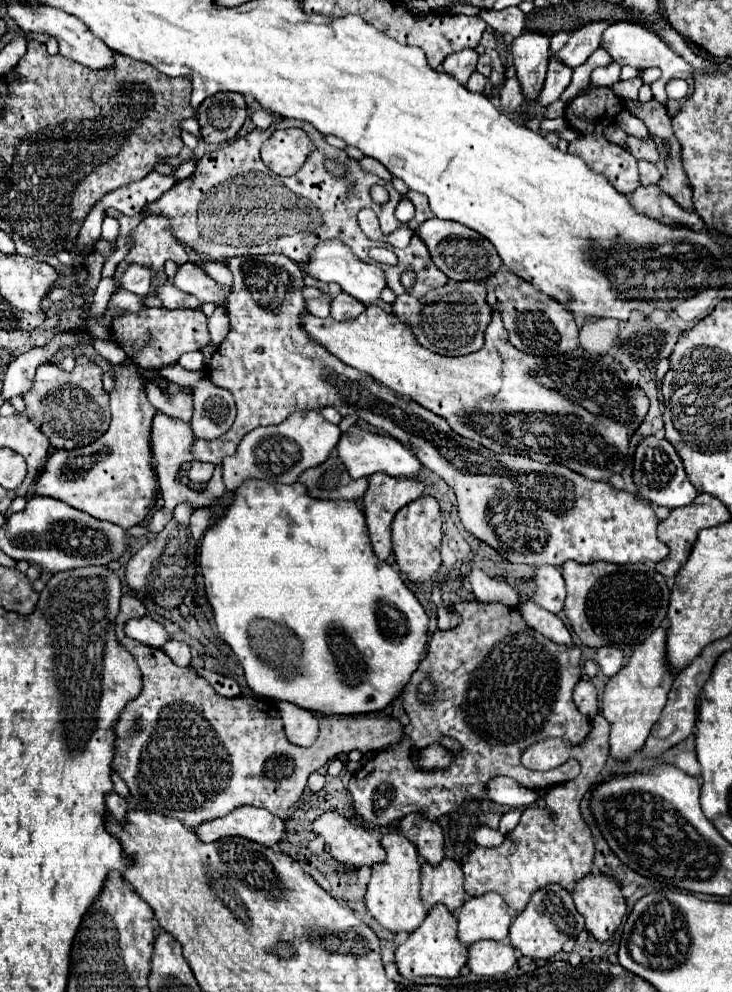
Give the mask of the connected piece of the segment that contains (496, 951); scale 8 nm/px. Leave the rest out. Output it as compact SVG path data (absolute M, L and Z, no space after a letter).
M478 940L468 952L468 966L478 976L504 974L516 966L516 950L508 940Z

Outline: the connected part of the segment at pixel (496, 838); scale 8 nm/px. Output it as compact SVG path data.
M480 826L476 832L474 832L474 840L480 844L480 846L486 846L486 848L492 848L492 846L500 846L504 842L504 836L498 832L498 830L492 830L488 826Z

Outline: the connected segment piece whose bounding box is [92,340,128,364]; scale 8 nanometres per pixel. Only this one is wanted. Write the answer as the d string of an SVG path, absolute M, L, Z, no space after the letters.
M92 340L92 346L94 346L94 350L100 356L104 356L106 360L110 360L112 364L122 364L122 360L128 358L124 352L118 352L118 346L116 344L106 344L102 340Z

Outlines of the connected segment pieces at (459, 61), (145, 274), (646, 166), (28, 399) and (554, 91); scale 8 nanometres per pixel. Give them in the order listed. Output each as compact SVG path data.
M464 48L462 52L450 54L442 62L442 70L446 70L450 76L458 78L458 82L464 84L470 78L470 74L476 70L476 62L478 62L478 54L472 48Z
M132 266L130 270L124 272L120 284L122 286L128 286L130 292L136 292L136 294L148 294L150 292L150 276L154 276L154 272L150 272L148 268L142 268L142 266Z
M640 160L638 162L638 168L640 168L640 182L642 184L658 184L660 170L656 168L656 164L646 162L646 160Z
M76 358L72 372L58 370L54 364L40 364L36 370L34 386L22 394L26 410L22 412L32 424L46 434L54 450L74 450L98 440L110 424L108 392L102 386L102 368L90 358Z
M550 56L550 62L548 62L548 76L546 76L546 82L544 82L544 88L540 92L540 98L538 102L540 104L552 104L560 98L560 94L564 92L564 88L570 84L572 80L572 70L570 66L566 66L564 62L560 62L558 58Z

